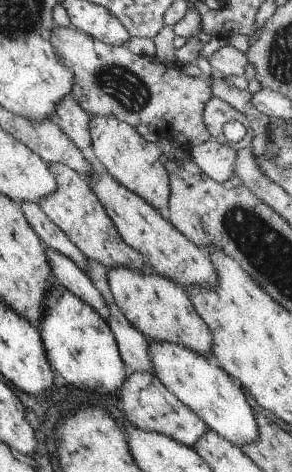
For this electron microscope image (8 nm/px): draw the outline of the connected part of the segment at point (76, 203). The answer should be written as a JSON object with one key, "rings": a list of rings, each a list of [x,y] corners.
{"rings":[[[48,163],[47,165],[54,177],[55,187],[51,193],[37,200],[41,211],[68,237],[86,259],[97,260],[105,266],[106,270],[110,267],[125,266],[144,272],[147,265],[143,256],[121,239],[113,222],[89,189],[86,180],[65,164]]]}

